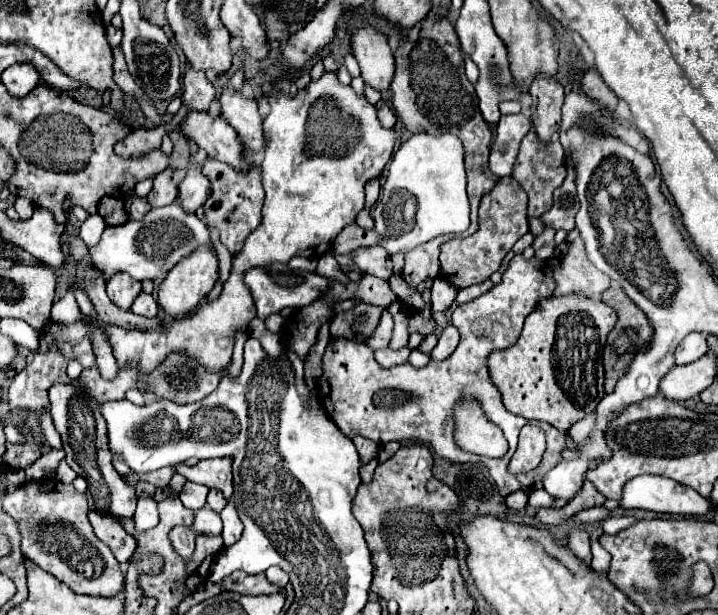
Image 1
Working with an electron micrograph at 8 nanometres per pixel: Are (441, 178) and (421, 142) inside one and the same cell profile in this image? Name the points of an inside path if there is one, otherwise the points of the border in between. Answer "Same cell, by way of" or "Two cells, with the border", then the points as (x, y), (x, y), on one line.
Same cell, by way of (426, 160)

